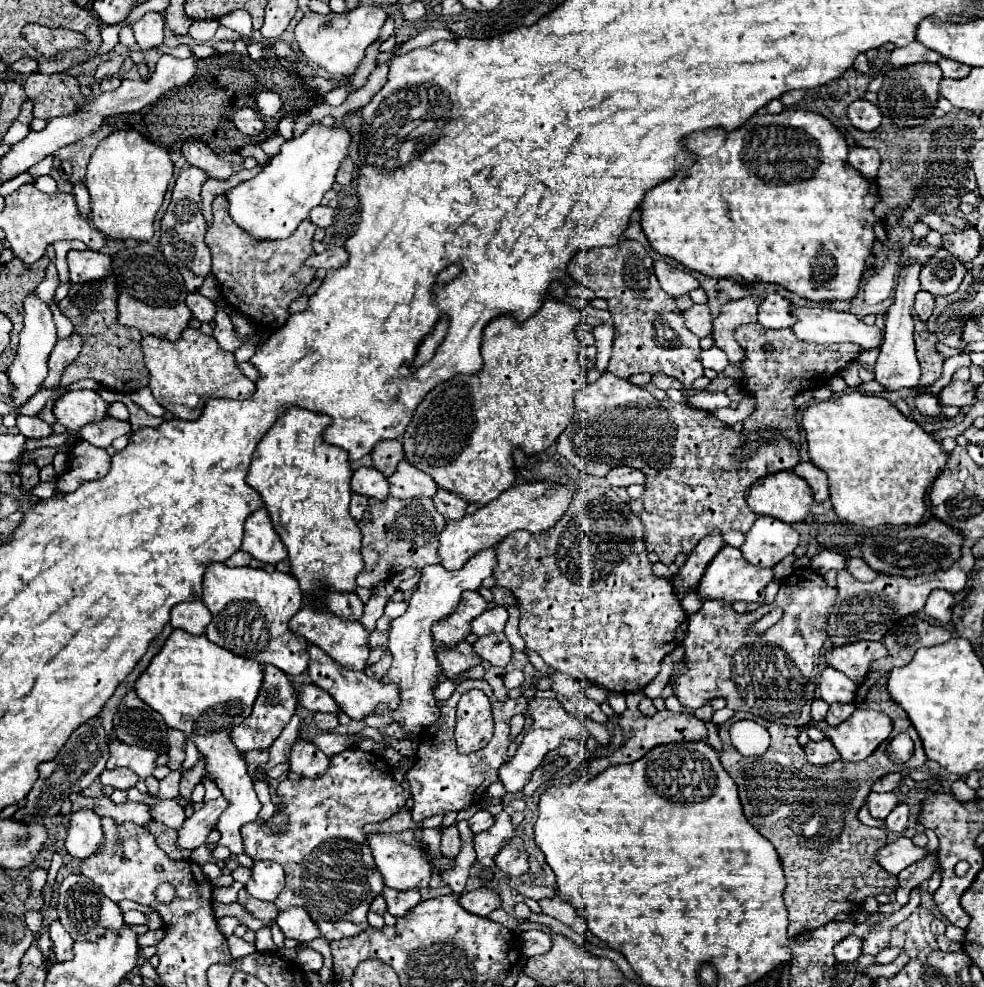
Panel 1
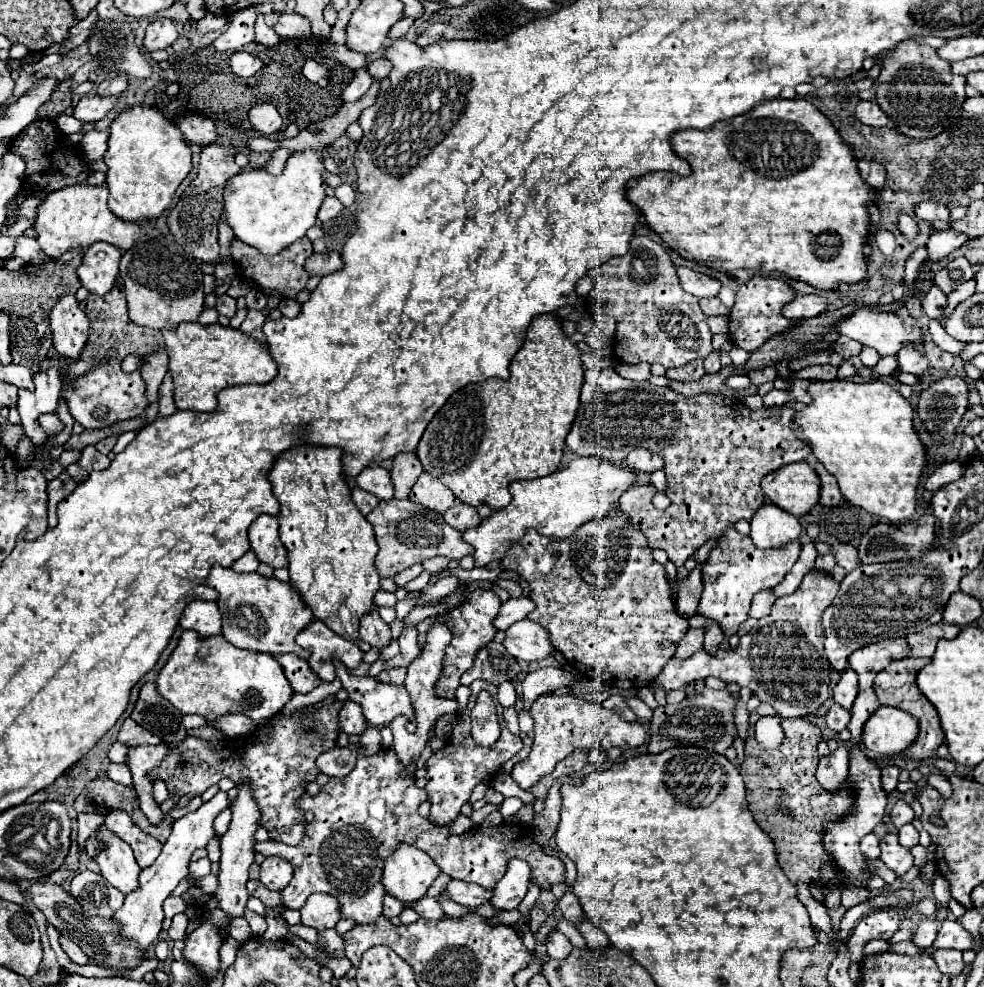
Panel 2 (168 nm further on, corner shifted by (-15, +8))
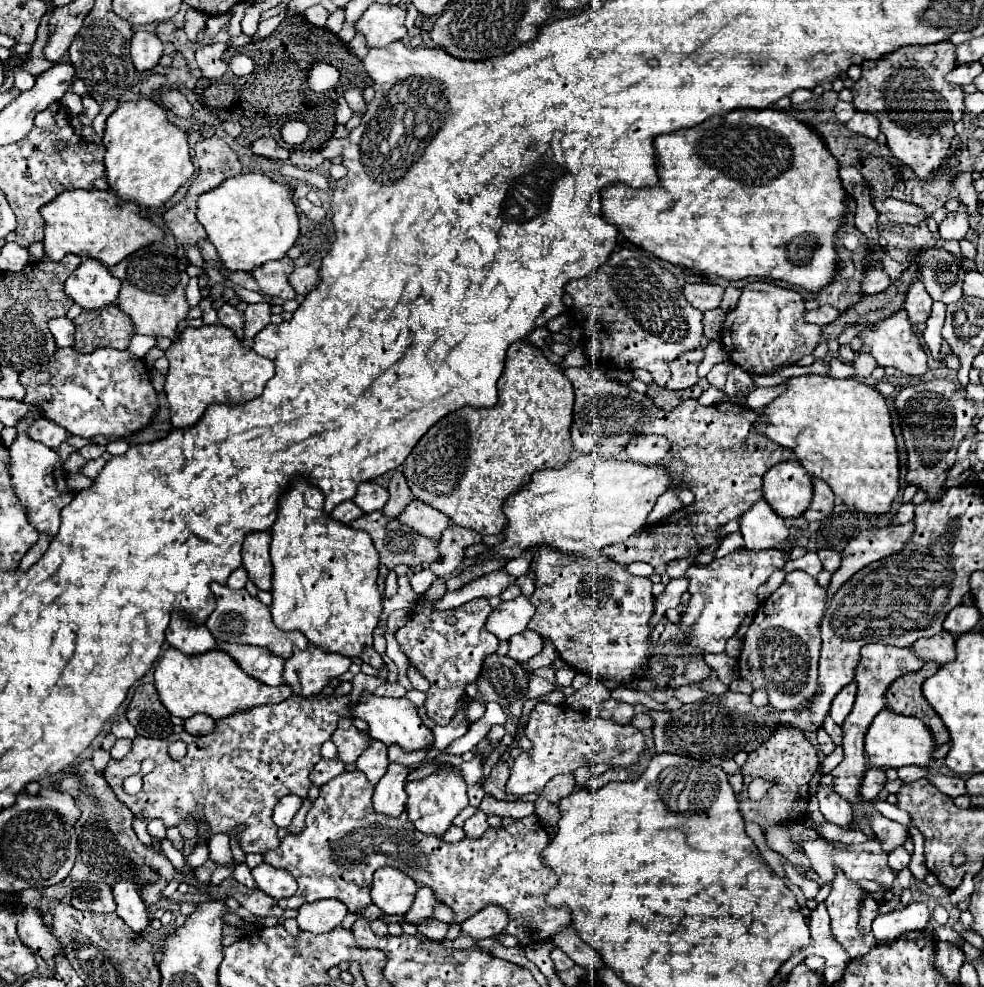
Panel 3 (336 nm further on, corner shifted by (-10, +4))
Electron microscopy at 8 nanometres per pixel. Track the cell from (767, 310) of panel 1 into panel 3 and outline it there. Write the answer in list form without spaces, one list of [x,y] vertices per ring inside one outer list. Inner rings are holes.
[[[820,306],[818,310],[810,310],[806,312],[806,322],[810,324],[818,324],[818,326],[826,326],[830,322],[834,322],[840,316],[840,310],[836,310],[834,306]]]

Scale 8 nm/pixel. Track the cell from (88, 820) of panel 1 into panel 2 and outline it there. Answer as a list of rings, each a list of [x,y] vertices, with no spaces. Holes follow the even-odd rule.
[[[105,824],[95,830],[95,838],[103,844],[103,848],[95,856],[103,878],[121,892],[133,890],[137,886],[137,876],[141,868],[133,858],[131,846],[115,836]]]

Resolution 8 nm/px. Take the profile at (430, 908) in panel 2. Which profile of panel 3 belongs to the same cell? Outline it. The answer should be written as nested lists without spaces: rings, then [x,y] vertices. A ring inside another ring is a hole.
[[[432,918],[432,920],[426,920],[426,922],[418,924],[418,934],[438,942],[438,940],[444,940],[448,928],[450,928],[450,924],[444,924],[444,922],[438,922],[438,920]]]

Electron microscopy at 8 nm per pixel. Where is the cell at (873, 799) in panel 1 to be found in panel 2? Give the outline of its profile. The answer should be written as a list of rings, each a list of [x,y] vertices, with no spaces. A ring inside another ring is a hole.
[[[901,798],[895,800],[895,804],[893,804],[893,808],[891,808],[891,820],[893,820],[895,828],[899,828],[899,826],[911,822],[913,818],[915,818],[913,808],[911,808],[905,800],[901,800]]]

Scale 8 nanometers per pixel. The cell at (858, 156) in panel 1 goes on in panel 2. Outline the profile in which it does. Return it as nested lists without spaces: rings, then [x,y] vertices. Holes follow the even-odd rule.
[[[859,160],[859,172],[861,172],[863,180],[865,180],[871,188],[875,188],[875,190],[881,190],[881,188],[883,188],[887,172],[885,172],[885,168],[881,166],[881,162],[877,162],[877,160]]]

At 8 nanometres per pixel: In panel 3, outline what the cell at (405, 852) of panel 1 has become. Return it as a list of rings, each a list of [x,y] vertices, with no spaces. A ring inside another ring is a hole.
[[[384,866],[374,872],[370,898],[384,914],[406,914],[412,906],[418,884],[400,870]]]

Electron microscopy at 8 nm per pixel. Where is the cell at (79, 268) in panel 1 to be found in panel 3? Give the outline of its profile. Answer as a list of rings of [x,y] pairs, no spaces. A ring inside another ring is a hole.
[[[86,258],[64,282],[64,292],[82,308],[98,310],[114,304],[122,282],[110,276],[108,268],[94,258]]]

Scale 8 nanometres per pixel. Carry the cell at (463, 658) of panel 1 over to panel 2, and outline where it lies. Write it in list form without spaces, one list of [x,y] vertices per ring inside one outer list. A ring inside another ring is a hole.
[[[489,642],[475,654],[473,668],[463,672],[461,684],[469,686],[473,680],[481,678],[481,680],[489,680],[495,686],[499,686],[503,680],[515,680],[519,672],[521,668],[517,660],[511,658],[511,654],[507,654],[507,650],[501,644]]]

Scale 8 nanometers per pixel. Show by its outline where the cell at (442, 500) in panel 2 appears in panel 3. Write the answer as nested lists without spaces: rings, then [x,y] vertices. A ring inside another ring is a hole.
[[[412,500],[406,510],[398,516],[402,524],[406,524],[412,532],[422,534],[430,540],[440,540],[442,532],[450,526],[450,520],[444,514],[438,514],[432,506],[424,506],[424,502]]]

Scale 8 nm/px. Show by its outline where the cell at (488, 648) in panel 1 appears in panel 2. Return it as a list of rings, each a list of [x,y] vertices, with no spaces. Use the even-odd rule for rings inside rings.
[[[519,620],[505,632],[505,650],[517,660],[533,662],[549,656],[555,648],[549,642],[547,630],[531,620]]]

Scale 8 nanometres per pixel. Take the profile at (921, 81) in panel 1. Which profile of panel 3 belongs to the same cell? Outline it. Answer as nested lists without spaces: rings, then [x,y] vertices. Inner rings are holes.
[[[948,40],[930,46],[906,46],[894,54],[886,54],[878,62],[864,62],[862,78],[852,88],[852,106],[858,112],[870,112],[878,118],[890,152],[920,180],[932,180],[942,160],[950,156],[950,142],[956,136],[954,124],[964,114],[962,88],[944,82],[944,76],[954,66],[956,46]]]

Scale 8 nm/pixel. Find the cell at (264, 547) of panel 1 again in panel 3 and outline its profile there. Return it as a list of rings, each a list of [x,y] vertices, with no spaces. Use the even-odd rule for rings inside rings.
[[[254,532],[244,540],[244,568],[258,590],[272,590],[272,562],[270,562],[270,532]]]

